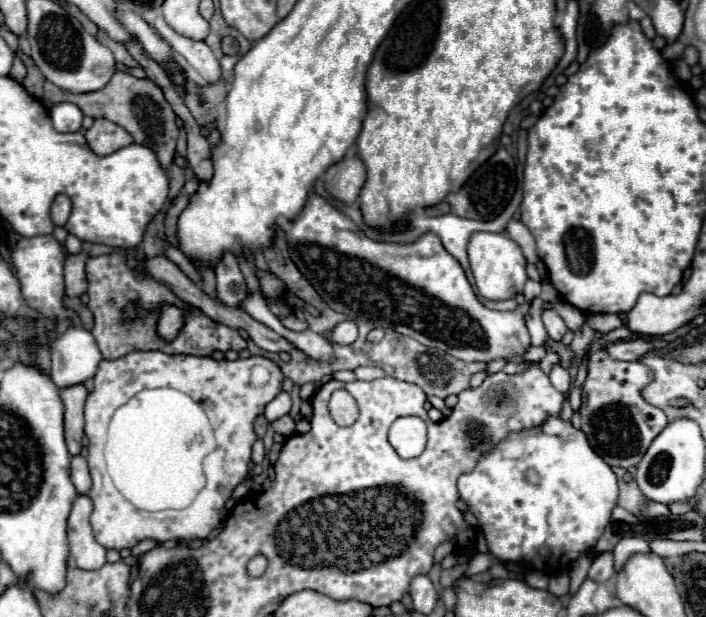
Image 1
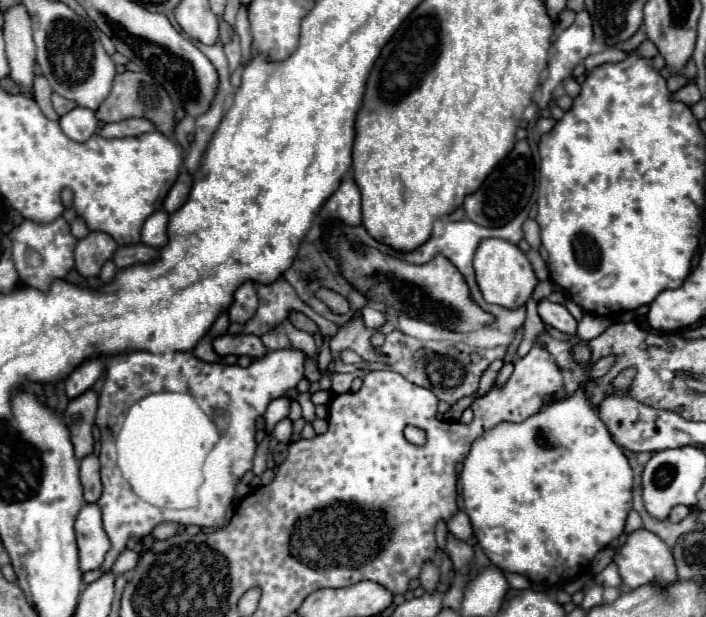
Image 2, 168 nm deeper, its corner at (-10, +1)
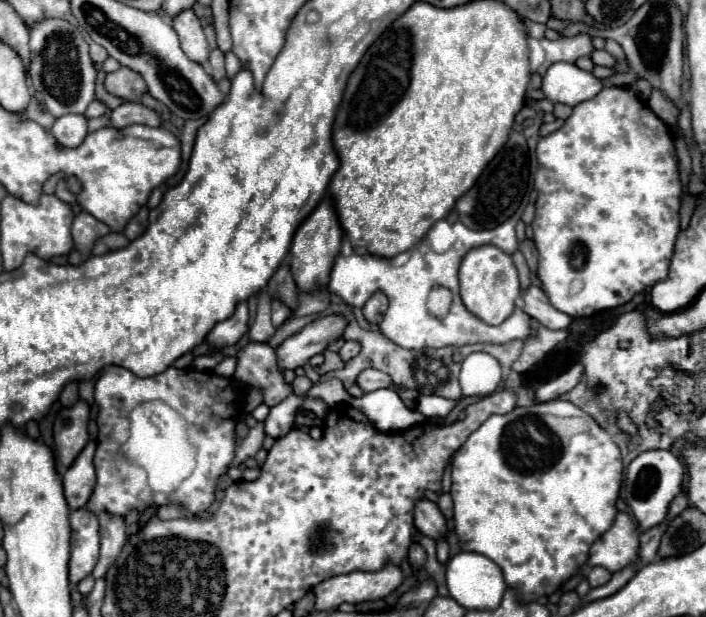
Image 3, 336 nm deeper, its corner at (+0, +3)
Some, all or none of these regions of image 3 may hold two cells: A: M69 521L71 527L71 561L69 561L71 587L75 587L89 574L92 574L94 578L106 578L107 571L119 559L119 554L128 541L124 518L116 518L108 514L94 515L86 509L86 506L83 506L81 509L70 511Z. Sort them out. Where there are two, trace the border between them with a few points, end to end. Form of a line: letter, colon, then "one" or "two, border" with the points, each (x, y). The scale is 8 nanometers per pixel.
A: two, border (98, 516), (99, 552), (92, 573)

